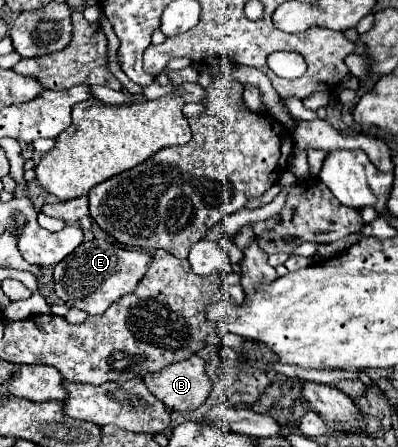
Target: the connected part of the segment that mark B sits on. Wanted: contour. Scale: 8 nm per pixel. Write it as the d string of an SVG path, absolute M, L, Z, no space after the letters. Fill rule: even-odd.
M195 354L187 360L173 362L159 372L145 374L143 382L157 400L177 412L195 410L211 392L211 382L205 374L205 360Z

